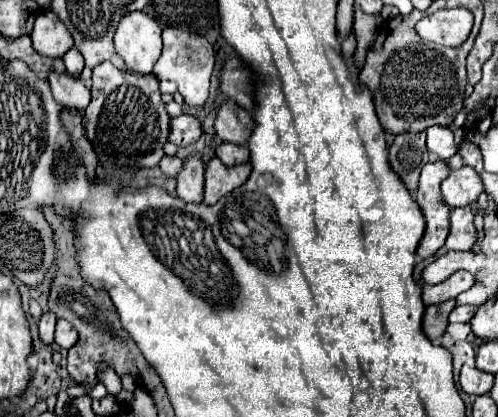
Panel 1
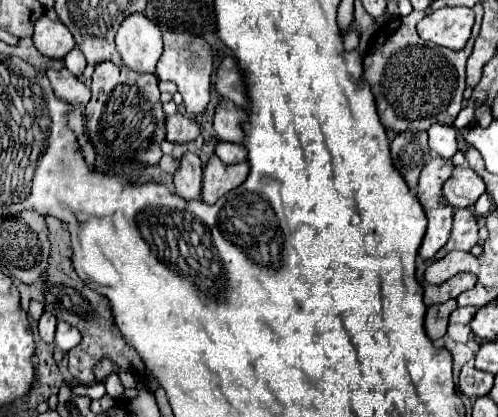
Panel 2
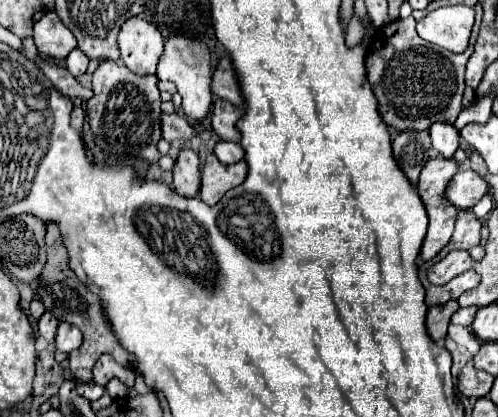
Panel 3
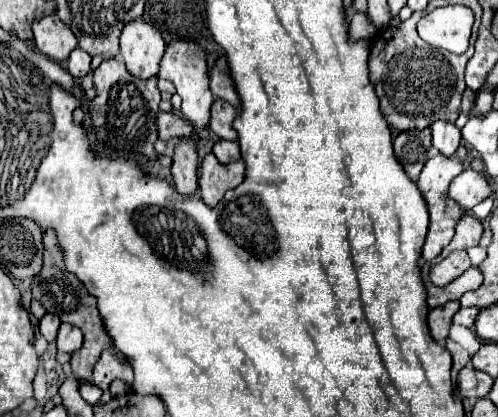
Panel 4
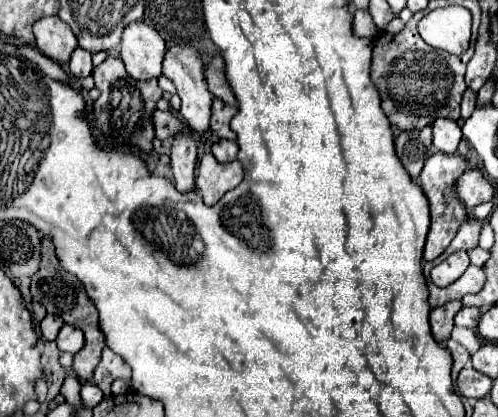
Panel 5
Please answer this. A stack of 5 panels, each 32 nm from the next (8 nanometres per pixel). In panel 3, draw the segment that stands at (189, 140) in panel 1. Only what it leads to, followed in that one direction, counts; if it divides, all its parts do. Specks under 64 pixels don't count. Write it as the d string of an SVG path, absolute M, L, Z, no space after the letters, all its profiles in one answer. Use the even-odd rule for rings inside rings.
M162 114L162 128L164 128L164 140L192 140L198 136L196 126L182 114Z

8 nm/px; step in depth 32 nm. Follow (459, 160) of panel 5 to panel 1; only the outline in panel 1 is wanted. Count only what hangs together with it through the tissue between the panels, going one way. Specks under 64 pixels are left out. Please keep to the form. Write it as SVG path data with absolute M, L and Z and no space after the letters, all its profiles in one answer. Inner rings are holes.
M438 160L434 164L426 164L420 174L420 188L414 196L426 218L426 230L418 244L416 254L420 258L430 258L446 240L450 230L450 206L442 200L440 182L450 174L446 162Z

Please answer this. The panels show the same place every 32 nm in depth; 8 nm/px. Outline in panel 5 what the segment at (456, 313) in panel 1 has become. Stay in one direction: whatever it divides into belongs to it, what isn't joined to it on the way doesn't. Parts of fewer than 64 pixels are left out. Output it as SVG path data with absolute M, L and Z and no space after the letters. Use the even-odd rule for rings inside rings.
M462 308L462 310L456 314L454 324L466 326L466 328L476 328L478 316L480 316L480 308Z

